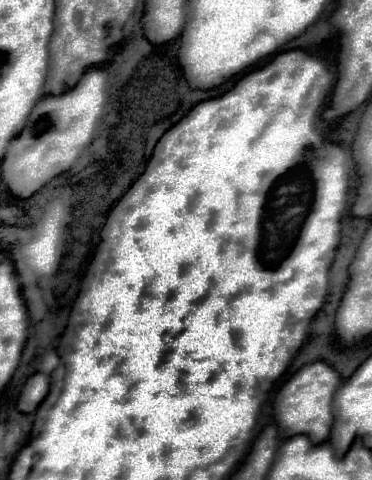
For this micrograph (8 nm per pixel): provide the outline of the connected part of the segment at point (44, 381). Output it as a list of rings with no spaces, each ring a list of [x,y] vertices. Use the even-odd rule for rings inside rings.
[[[32,374],[20,392],[20,398],[16,404],[18,412],[32,414],[38,408],[38,404],[44,400],[46,392],[48,392],[48,376],[46,374]]]

